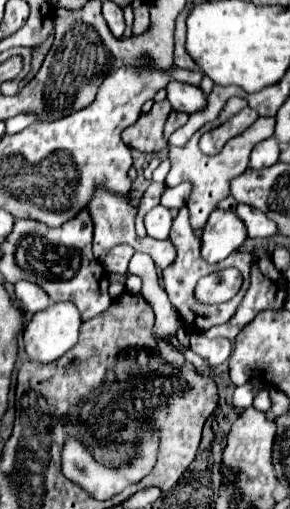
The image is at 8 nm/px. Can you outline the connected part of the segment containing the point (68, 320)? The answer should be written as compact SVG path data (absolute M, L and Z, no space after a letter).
M57 302L57 304L51 304L47 310L37 312L31 318L31 322L25 326L25 334L23 334L25 350L29 358L35 362L49 364L59 356L63 356L67 350L71 350L77 344L81 322L83 320L79 318L79 310L71 302Z

